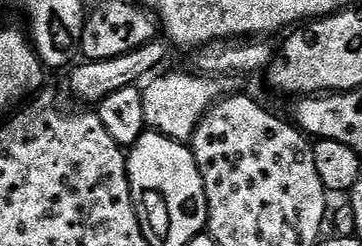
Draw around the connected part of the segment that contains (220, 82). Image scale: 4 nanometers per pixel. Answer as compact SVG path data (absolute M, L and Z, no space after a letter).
M169 73L161 77L154 76L142 88L143 113L146 126L156 133L162 133L173 141L188 142L201 116L222 97L240 94L244 89L242 76L225 74L208 77L198 73Z

